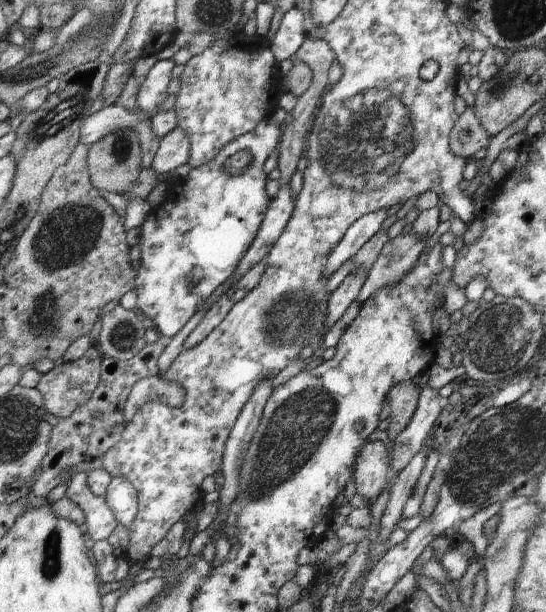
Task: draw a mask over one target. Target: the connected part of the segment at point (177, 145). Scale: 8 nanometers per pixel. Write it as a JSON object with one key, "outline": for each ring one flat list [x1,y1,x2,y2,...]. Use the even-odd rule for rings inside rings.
{"outline":[[177,127,165,137,159,139,160,147,157,149,151,163,151,169,157,174,171,173,177,167,189,162,190,141,187,133]]}

